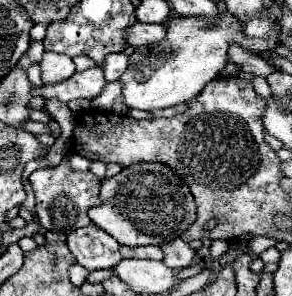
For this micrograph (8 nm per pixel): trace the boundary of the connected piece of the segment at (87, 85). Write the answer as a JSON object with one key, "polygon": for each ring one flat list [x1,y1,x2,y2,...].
{"polygon":[[95,66,95,68,83,70,83,72,75,72,69,80,59,82,59,84,33,86,33,96,55,98,59,102,69,102,69,100,75,100,75,98,93,100,93,98,99,96,103,86,105,86,103,68]]}

